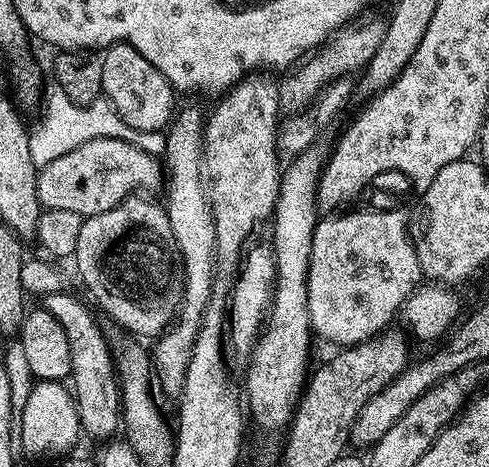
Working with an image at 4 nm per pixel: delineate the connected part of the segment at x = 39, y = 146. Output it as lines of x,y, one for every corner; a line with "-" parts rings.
55,82
44,85
43,99
39,104
41,121
28,129
29,145
31,146
31,162
38,170
46,168
55,158
63,158
63,154
71,154
75,146
83,146
83,142
91,142
95,138
119,138
130,141
135,147
141,148
147,154
158,158
165,155
165,132
137,132
111,106
109,101
102,98
87,106
79,106
63,94
63,90

